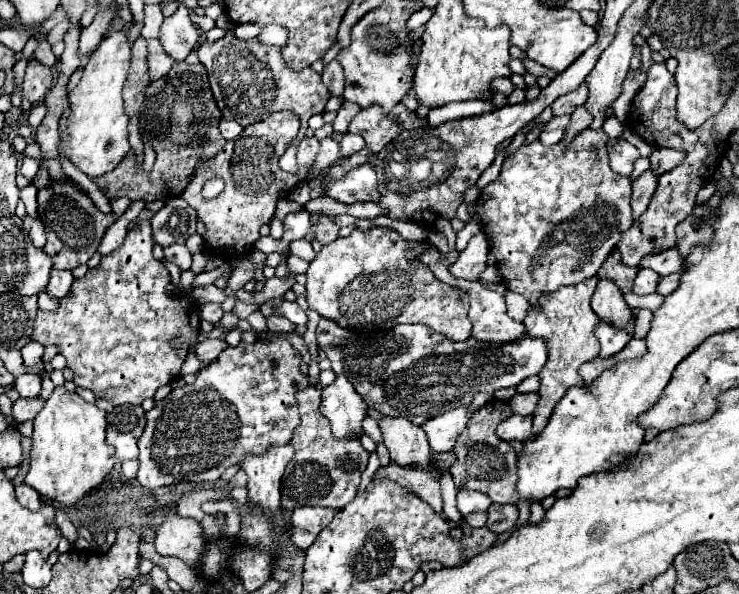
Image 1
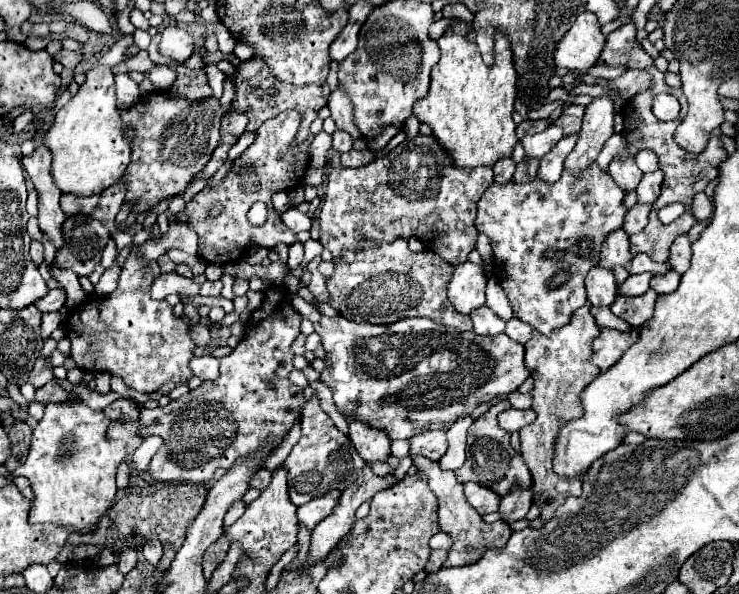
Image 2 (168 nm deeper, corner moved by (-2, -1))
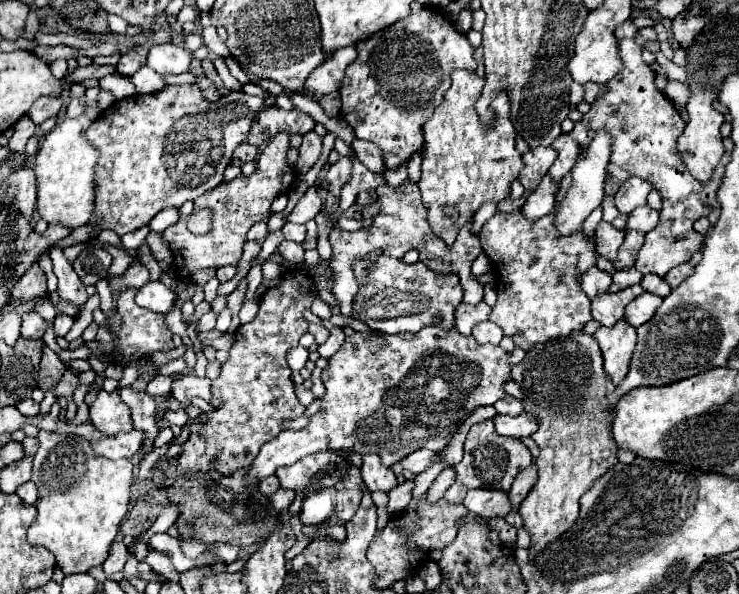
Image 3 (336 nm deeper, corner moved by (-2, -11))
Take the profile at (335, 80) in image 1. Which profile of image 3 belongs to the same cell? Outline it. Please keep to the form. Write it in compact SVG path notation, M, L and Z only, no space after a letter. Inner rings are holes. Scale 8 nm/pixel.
M356 139L356 141L352 141L352 149L354 149L356 157L358 157L366 167L370 167L370 171L382 173L382 171L386 169L384 163L382 163L382 153L378 151L378 147L374 147L374 143Z

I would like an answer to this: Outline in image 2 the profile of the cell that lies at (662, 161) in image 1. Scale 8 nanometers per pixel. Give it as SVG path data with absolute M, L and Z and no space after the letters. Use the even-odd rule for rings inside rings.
M654 171L654 173L646 173L636 189L636 195L638 195L638 203L646 203L646 205L652 205L658 195L660 195L660 185L662 185L662 171Z

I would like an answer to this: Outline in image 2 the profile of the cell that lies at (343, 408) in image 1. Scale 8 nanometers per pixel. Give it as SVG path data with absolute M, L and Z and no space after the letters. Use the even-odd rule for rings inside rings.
M348 419L350 427L350 441L358 449L360 457L372 465L376 461L386 463L390 457L390 439L386 437L384 431L372 429L356 419Z

